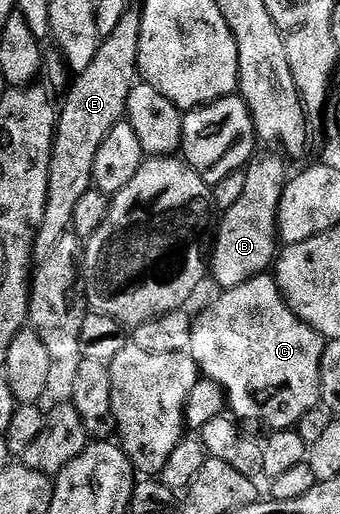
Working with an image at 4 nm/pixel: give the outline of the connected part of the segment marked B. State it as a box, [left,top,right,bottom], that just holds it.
[209,154,289,289]

